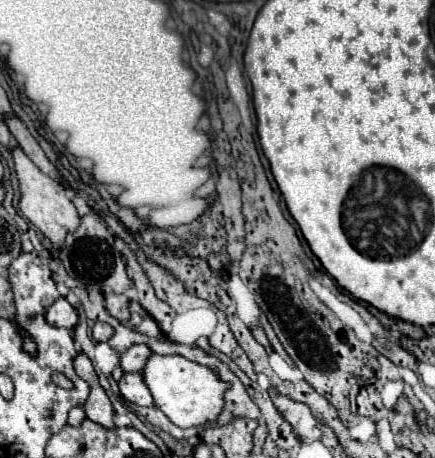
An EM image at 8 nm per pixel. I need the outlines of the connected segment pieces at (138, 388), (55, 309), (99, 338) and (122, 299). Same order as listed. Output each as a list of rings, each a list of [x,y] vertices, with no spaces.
[[[140,372],[124,374],[118,382],[118,388],[120,388],[120,394],[126,402],[132,402],[132,404],[138,404],[138,406],[154,406],[150,390],[146,388]]]
[[[58,298],[52,306],[46,308],[44,318],[48,320],[48,324],[52,326],[62,326],[62,328],[74,328],[78,322],[78,314],[76,310],[66,302],[66,298]]]
[[[96,322],[94,326],[92,326],[92,338],[96,340],[96,342],[106,342],[110,336],[112,336],[112,328],[108,326],[108,324],[100,324],[100,322]]]
[[[106,294],[106,310],[118,318],[122,324],[128,322],[130,312],[128,312],[128,300],[124,294]]]

